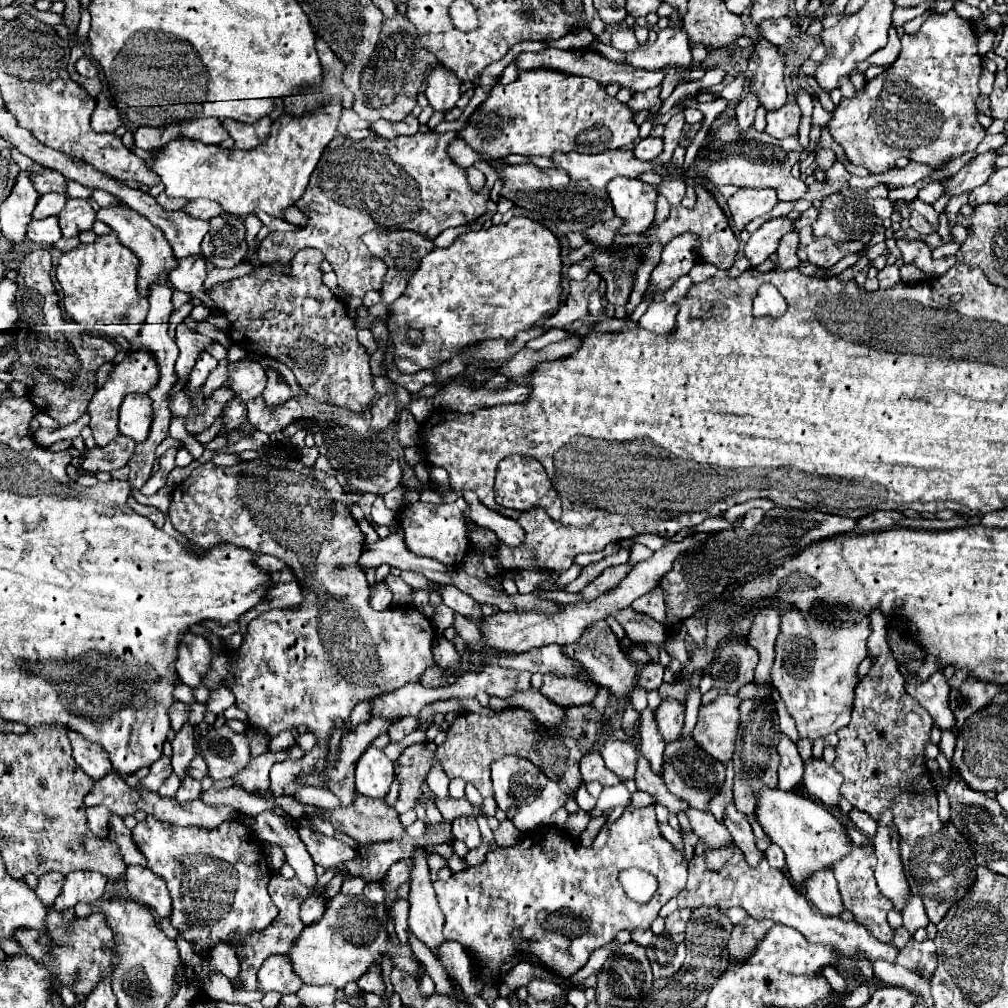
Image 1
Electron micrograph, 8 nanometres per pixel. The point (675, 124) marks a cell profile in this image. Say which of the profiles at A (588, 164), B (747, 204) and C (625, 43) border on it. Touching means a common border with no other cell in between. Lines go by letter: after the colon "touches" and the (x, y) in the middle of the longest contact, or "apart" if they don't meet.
A: touches (660, 163)
B: apart
C: apart

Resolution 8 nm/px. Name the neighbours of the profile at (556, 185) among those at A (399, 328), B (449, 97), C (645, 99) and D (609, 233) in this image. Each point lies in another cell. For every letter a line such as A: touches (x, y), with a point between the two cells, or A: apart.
A: touches (543, 224)
B: apart
C: apart
D: touches (599, 223)

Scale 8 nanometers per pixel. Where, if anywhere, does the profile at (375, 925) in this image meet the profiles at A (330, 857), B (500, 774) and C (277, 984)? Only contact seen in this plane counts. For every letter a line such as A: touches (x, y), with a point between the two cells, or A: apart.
A: apart
B: apart
C: touches (292, 970)

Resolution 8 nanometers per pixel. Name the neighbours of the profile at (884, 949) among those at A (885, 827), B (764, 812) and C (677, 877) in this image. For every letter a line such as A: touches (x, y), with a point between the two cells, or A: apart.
A: apart
B: touches (792, 881)
C: touches (686, 880)

